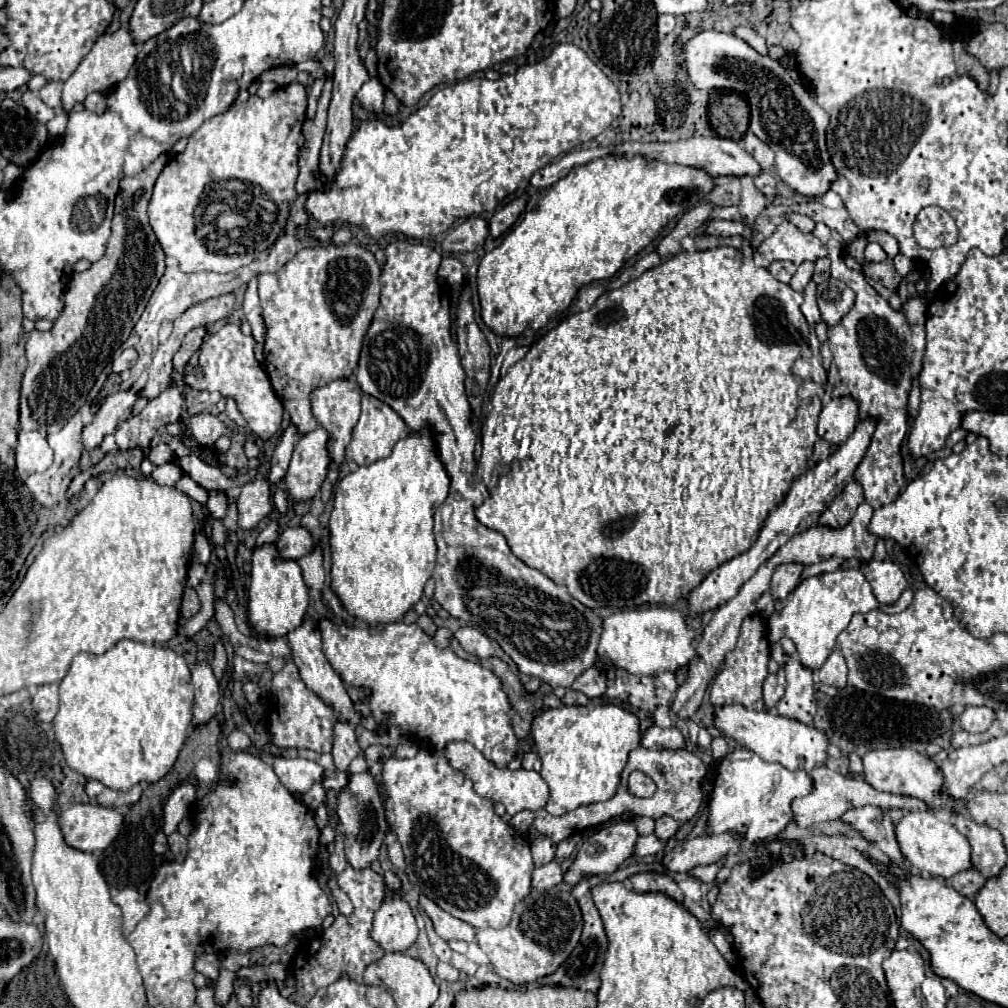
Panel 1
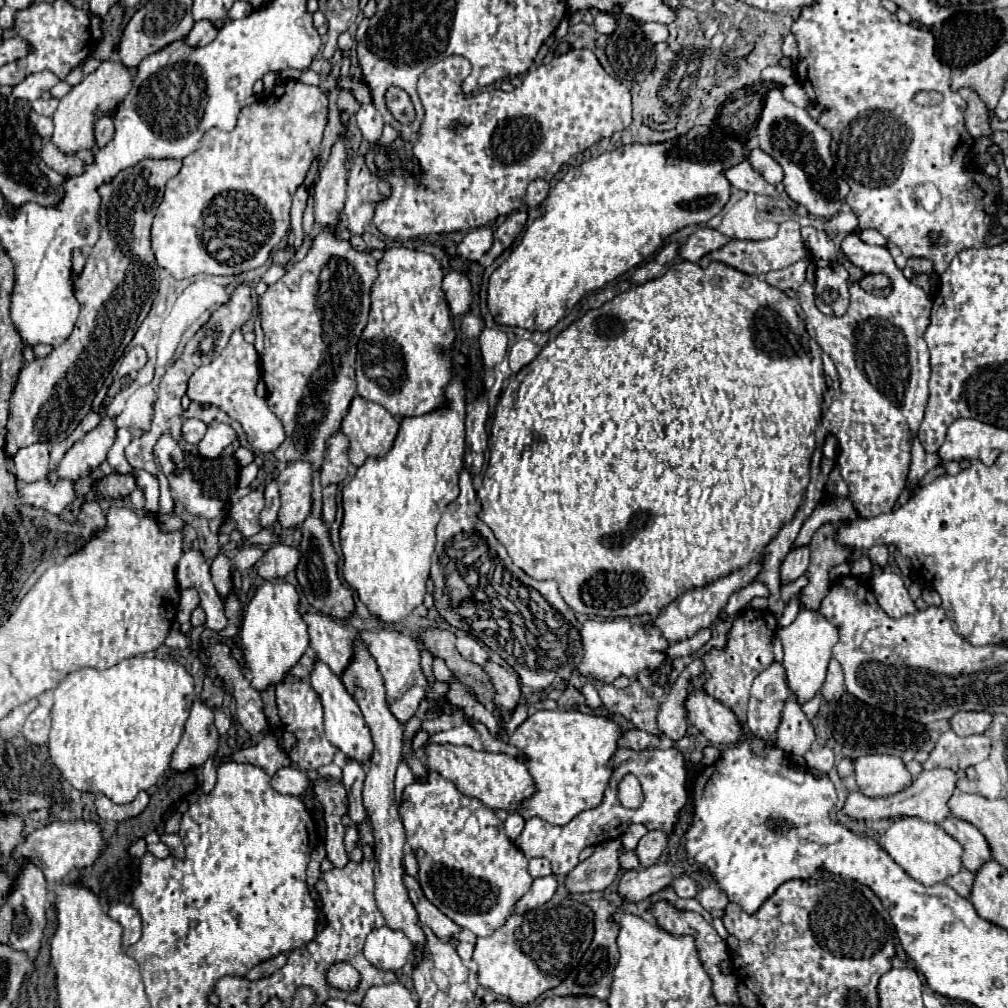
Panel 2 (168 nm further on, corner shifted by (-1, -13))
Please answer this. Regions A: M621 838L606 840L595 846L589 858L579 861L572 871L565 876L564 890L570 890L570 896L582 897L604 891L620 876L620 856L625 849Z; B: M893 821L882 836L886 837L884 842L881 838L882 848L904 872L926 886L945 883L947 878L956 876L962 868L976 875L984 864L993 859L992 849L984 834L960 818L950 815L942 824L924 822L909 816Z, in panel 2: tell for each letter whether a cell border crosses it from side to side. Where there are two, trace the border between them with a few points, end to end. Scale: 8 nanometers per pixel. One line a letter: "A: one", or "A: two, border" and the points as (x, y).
A: one
B: two, border (939, 825), (963, 848), (961, 856), (963, 867)

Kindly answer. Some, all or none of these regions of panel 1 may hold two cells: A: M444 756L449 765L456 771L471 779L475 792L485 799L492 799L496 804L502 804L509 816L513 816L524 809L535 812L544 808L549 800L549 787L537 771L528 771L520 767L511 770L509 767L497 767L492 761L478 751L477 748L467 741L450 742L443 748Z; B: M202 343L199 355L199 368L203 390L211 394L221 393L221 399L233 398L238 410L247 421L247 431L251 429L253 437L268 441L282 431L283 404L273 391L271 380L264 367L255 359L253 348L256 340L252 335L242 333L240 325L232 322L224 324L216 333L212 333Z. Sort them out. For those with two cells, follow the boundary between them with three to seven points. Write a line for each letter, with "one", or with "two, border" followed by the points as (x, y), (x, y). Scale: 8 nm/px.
A: one
B: one

